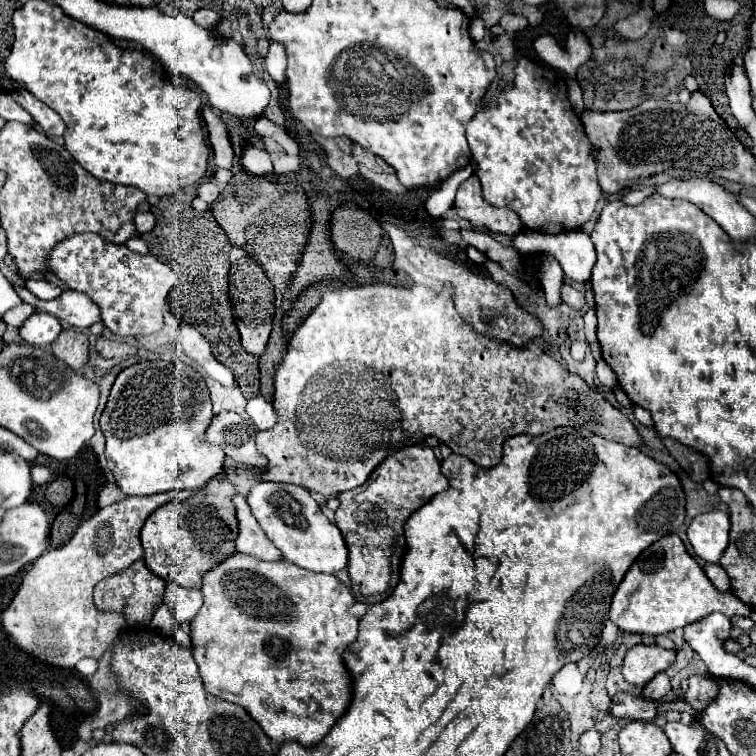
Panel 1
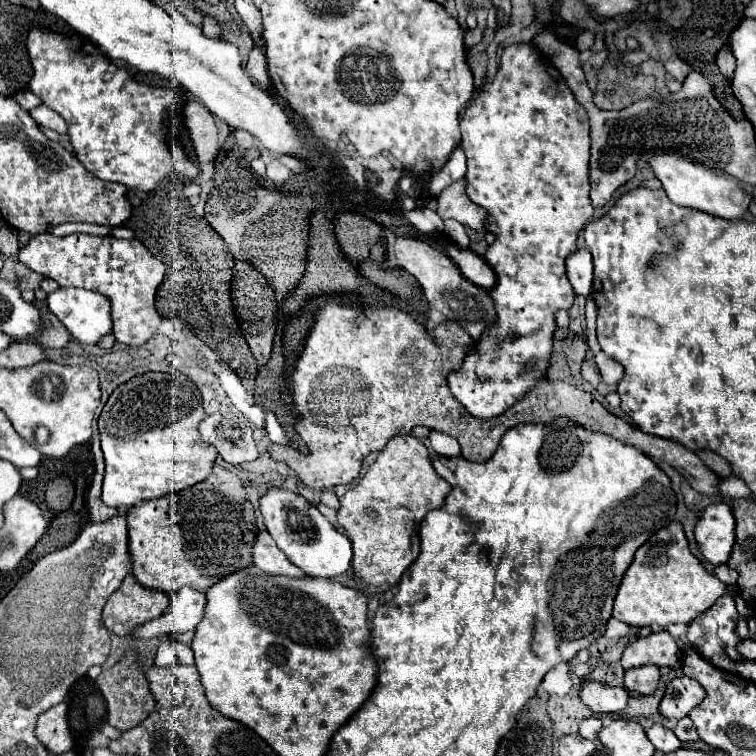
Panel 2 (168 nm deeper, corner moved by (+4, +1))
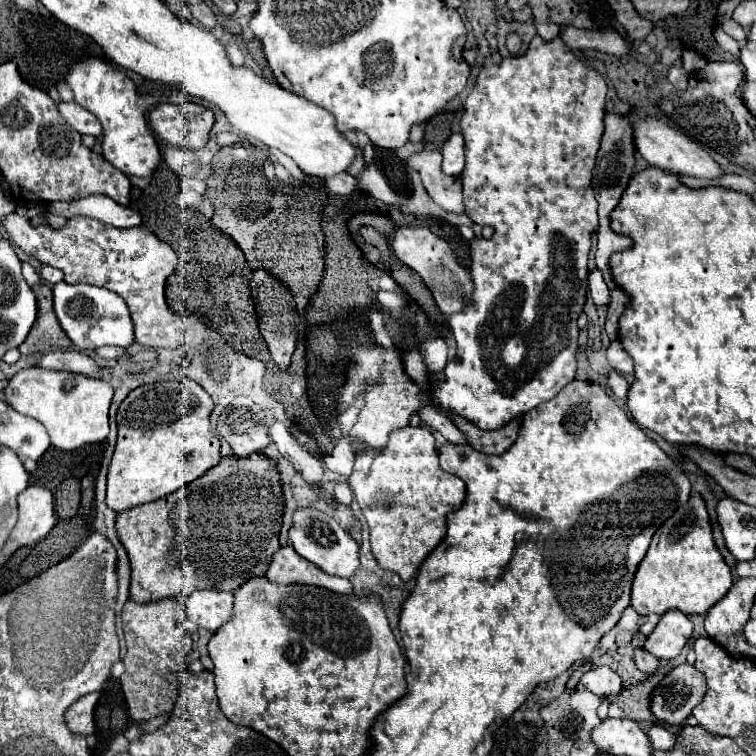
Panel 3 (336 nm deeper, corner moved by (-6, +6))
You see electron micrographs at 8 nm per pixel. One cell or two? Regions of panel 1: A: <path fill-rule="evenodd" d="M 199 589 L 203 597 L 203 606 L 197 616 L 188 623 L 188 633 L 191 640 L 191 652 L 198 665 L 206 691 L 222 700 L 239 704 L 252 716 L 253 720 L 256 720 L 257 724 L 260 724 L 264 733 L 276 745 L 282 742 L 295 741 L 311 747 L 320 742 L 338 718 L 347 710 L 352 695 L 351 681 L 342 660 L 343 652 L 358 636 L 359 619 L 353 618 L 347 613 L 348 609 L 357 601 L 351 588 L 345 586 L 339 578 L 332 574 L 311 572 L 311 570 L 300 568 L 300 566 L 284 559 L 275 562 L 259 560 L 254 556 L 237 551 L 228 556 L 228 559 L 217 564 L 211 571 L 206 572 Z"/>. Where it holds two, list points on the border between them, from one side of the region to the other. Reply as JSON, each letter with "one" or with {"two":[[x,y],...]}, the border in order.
{"A":"one"}

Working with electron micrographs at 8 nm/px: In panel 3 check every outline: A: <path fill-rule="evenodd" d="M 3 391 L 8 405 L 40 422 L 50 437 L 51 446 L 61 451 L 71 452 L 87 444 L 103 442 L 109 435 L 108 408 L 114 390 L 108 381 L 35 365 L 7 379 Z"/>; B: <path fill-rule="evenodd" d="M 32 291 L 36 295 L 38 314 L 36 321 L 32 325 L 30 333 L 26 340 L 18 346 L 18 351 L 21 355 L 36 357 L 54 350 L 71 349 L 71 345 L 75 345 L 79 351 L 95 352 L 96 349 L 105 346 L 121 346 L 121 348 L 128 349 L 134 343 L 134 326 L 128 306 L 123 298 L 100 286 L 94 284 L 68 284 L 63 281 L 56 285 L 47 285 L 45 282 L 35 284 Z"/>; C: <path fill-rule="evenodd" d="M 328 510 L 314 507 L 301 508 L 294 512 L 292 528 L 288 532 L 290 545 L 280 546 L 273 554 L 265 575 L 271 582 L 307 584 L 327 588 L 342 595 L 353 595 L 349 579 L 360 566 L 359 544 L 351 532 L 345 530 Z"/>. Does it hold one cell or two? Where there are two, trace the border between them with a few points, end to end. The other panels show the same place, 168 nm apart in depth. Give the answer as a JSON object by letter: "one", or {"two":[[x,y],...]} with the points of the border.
{"A":"one","B":{"two":[[52,286],[54,313],[63,332],[72,344]]},"C":{"two":[[290,544],[301,557],[314,563],[319,568],[333,575],[339,575],[348,579]]}}

